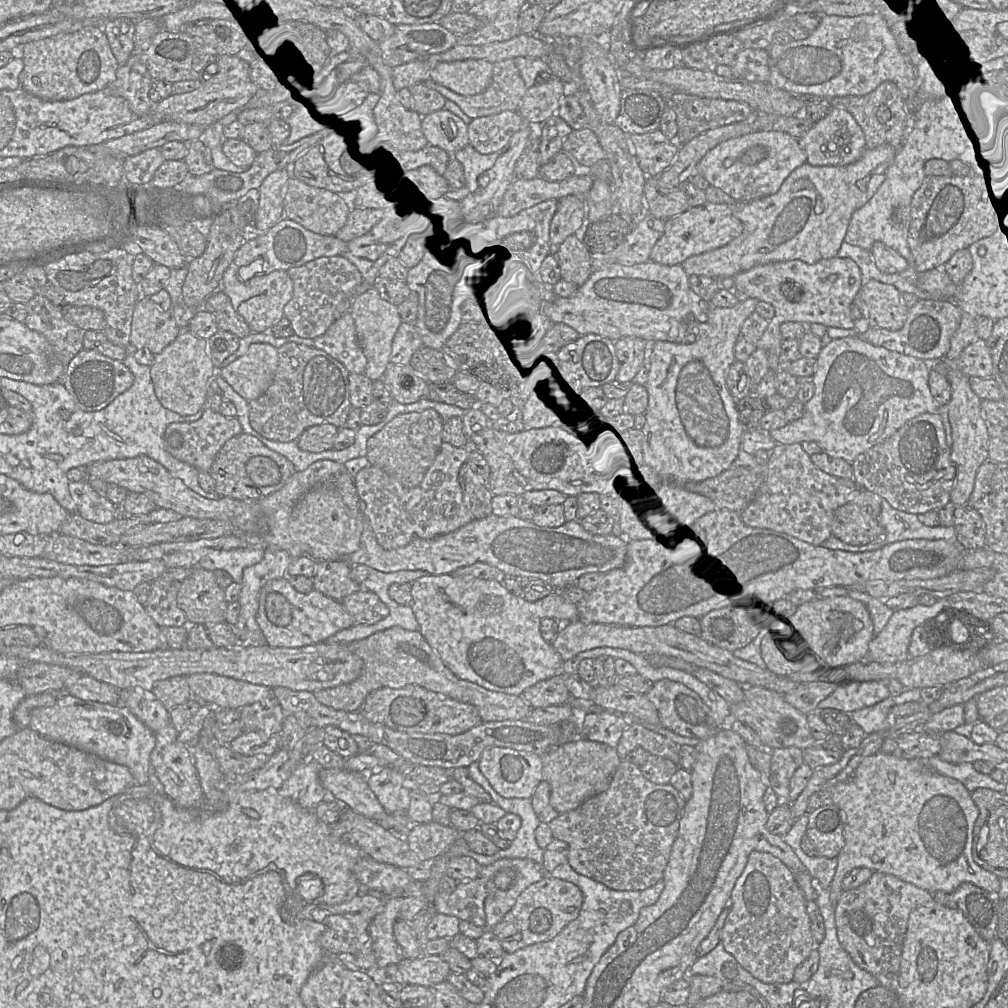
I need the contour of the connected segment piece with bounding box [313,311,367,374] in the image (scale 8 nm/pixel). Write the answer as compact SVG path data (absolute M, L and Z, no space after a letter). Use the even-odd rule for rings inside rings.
M350 311L338 317L326 333L314 338L313 347L341 362L349 373L364 374L367 359L356 336Z

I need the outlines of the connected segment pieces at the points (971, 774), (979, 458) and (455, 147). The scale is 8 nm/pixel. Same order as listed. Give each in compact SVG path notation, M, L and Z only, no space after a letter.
M935 755L928 758L926 764L937 773L958 780L970 793L978 788L989 788L1001 793L1006 791L1005 784L996 782L990 774L977 772L972 763L953 764Z
M949 370L945 375L951 386L951 399L946 405L951 425L951 461L956 467L956 478L950 494L950 502L957 507L968 504L974 489L979 467L988 460L988 423L982 417L982 399L971 389L969 377L959 370Z
M445 109L422 116L421 131L426 142L446 151L449 159L469 143L467 125Z

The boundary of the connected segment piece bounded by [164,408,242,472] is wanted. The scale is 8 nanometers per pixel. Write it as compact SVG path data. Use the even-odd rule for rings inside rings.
M204 409L203 416L195 422L170 424L164 433L166 450L176 459L194 466L199 472L210 472L222 446L232 437L242 433L237 417L227 418L221 413Z

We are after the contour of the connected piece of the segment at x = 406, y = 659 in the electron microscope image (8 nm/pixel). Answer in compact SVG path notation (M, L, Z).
M396 626L347 645L349 650L364 662L361 675L351 683L313 693L321 704L335 710L355 712L361 708L366 697L372 692L384 687L400 689L408 685L421 686L454 700L472 704L478 710L482 722L526 720L533 710L533 707L522 699L522 694L511 695L488 690L476 683L457 677L419 630L409 631Z

